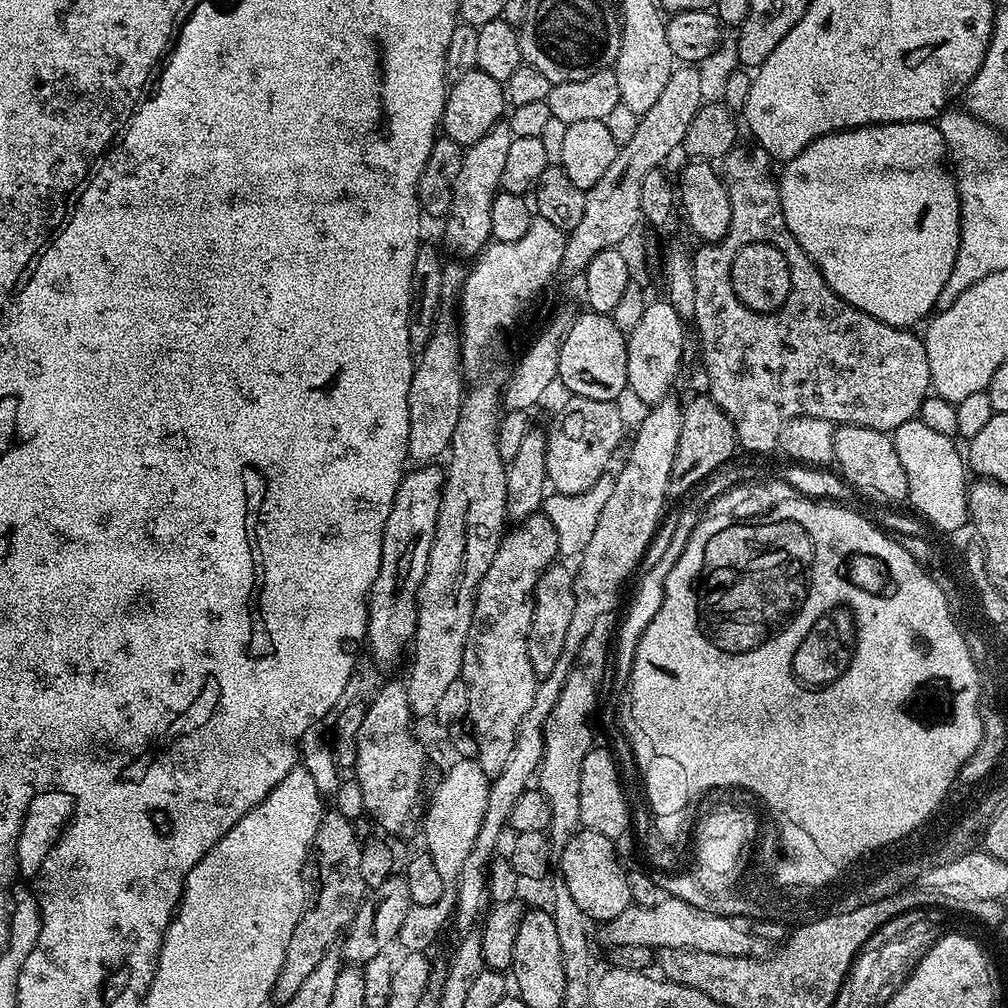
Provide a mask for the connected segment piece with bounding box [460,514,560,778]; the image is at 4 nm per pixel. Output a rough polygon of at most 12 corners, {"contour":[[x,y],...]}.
{"contour":[[543,514],[500,539],[460,675],[490,778],[534,700],[532,591],[557,559]]}

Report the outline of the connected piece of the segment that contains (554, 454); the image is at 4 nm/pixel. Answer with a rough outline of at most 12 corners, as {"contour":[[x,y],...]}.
{"contour":[[572,396],[547,425],[549,485],[582,494],[624,436],[619,403]]}

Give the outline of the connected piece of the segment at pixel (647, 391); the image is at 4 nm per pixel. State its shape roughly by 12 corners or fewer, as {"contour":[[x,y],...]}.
{"contour":[[660,298],[627,333],[628,388],[673,391],[689,325]]}

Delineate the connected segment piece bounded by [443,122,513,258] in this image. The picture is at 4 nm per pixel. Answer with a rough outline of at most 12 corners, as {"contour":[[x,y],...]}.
{"contour":[[498,122],[464,148],[444,240],[475,258],[492,240],[513,134]]}

